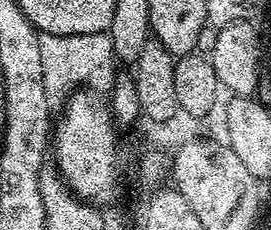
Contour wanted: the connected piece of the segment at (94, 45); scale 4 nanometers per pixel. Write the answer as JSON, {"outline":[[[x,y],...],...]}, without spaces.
{"outline":[[[109,32],[92,35],[39,33],[40,63],[44,66],[44,91],[52,107],[65,106],[68,95],[85,87],[90,91],[109,90],[114,84],[116,58]]]}

